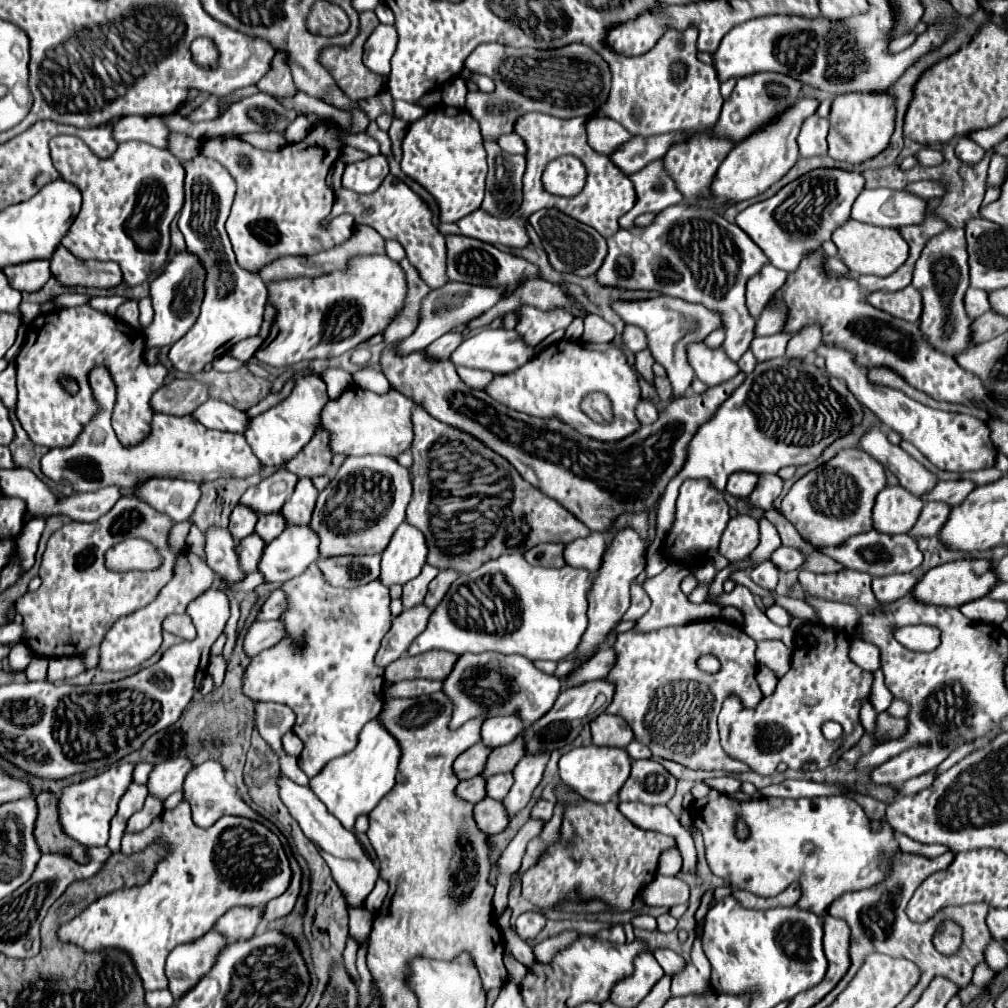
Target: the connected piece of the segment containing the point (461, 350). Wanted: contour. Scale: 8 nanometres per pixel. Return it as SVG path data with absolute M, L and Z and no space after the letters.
M481 330L463 340L453 352L453 364L465 368L509 374L533 358L533 348L519 338L515 330Z

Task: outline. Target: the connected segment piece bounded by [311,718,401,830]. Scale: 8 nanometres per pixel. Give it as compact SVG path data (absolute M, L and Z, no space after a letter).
M375 718L373 722L367 722L363 726L359 742L349 754L331 760L321 770L321 774L311 778L311 790L347 830L353 830L357 816L369 814L379 804L379 800L393 788L399 758L399 742L383 728L381 720Z

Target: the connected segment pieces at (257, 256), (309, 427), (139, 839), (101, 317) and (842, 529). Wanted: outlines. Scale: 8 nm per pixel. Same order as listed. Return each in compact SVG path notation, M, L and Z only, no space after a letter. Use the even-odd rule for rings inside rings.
M349 110L352 125L342 128L335 122L322 121L299 144L287 144L277 152L259 150L241 138L211 136L203 142L201 152L219 160L237 180L237 196L227 218L227 234L237 256L237 264L245 270L259 274L263 266L283 256L311 256L321 250L329 250L349 240L353 234L353 216L341 214L329 228L321 228L319 222L331 212L333 190L327 186L327 174L333 162L339 158L343 144L337 140L336 130L345 133L361 133L370 123L361 110Z
M301 376L295 382L293 392L279 402L277 406L269 408L267 412L259 414L249 422L249 428L245 430L245 438L249 442L252 452L257 456L263 465L282 466L291 460L301 448L309 442L309 438L319 430L319 414L327 402L327 388L321 376Z
M185 798L175 808L163 810L163 814L159 814L145 830L135 834L125 832L121 840L121 852L131 854L143 850L155 838L167 840L173 850L165 860L157 864L157 870L147 884L135 888L123 888L109 896L99 898L85 912L81 912L77 918L67 922L59 930L59 938L63 942L85 946L85 950L105 950L105 948L127 950L133 956L133 962L137 966L145 990L167 988L169 980L165 976L165 960L175 946L185 942L195 942L197 938L205 936L215 926L217 918L221 918L221 914L225 914L235 906L267 904L269 900L277 898L289 888L289 878L291 878L291 866L283 850L283 844L277 838L277 834L273 834L267 826L241 816L223 816L215 822L215 826L199 828L191 820L191 808Z
M89 306L81 308L61 308L61 310L49 310L41 312L33 322L27 324L27 338L21 354L17 356L17 390L19 390L19 402L17 402L17 418L23 426L23 430L29 434L29 438L47 448L57 448L57 446L69 446L75 442L75 438L81 434L87 422L93 420L93 416L99 412L99 404L93 398L93 390L89 386L87 374L91 368L103 364L111 368L115 386L117 386L117 400L112 414L112 426L117 434L119 442L123 446L131 444L141 444L151 430L151 418L153 418L153 408L151 408L151 396L163 386L163 380L167 376L167 368L161 364L147 364L143 358L145 352L145 342L139 330L127 326L119 318L93 310ZM61 378L73 378L79 386L77 394L69 394L61 386Z
M843 450L833 460L829 460L821 468L811 470L809 474L805 474L801 480L797 480L791 486L791 490L785 494L785 498L781 502L781 514L813 546L817 546L817 548L839 546L847 538L851 538L855 534L861 534L861 532L869 532L873 528L871 510L873 510L873 504L875 504L875 496L883 488L885 488L885 470L875 458L871 458L863 450Z

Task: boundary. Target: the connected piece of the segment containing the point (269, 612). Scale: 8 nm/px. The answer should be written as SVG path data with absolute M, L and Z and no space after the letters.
M273 590L271 596L267 598L267 602L261 606L259 620L279 620L281 614L285 614L285 610L287 610L287 598L285 598L285 592Z

